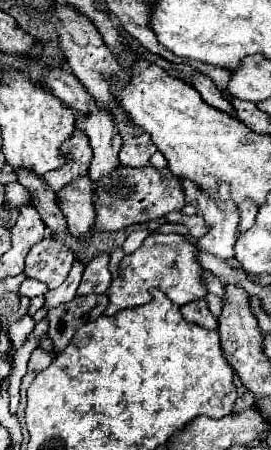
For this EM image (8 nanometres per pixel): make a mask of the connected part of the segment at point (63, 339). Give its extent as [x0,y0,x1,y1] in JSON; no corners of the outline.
[48,294,108,356]

